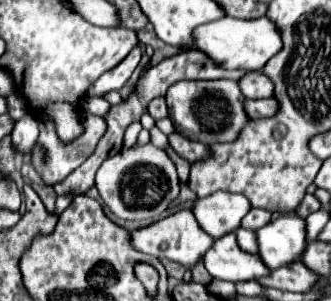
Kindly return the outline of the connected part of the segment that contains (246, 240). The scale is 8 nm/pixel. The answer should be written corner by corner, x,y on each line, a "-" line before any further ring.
240,227
240,229
236,231
236,235
238,235
238,247
240,247
242,251
246,251
246,253
256,253
256,251
258,251
258,245
254,243
254,233
252,233
252,231

